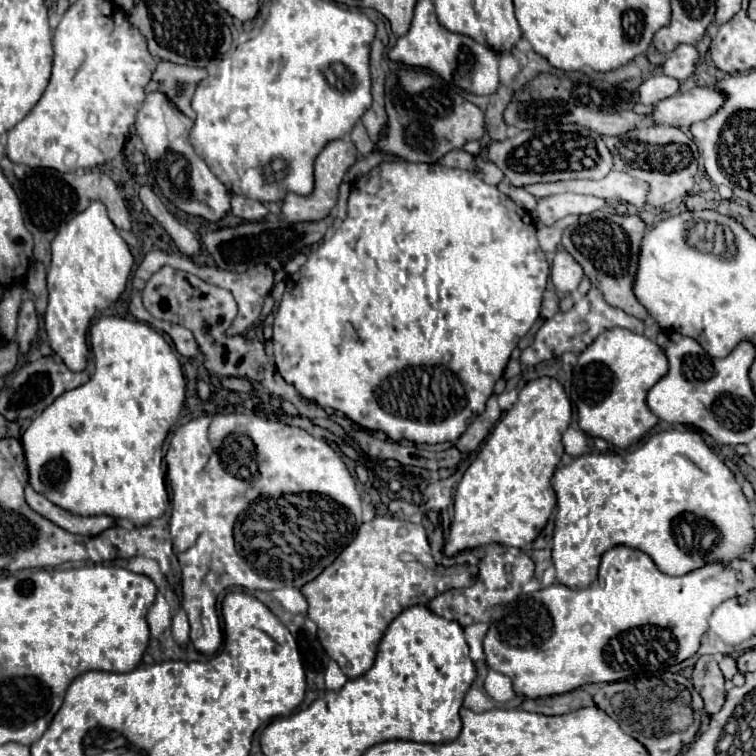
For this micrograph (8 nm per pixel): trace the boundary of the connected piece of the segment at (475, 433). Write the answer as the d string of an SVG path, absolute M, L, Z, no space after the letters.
M491 395L487 401L487 409L483 415L479 415L469 427L467 431L457 439L455 447L461 453L473 453L477 451L477 447L483 443L483 439L489 435L489 431L493 429L493 425L499 421L501 417L501 409L497 405L497 395Z

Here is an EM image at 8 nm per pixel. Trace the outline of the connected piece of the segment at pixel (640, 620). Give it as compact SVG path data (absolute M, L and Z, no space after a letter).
M619 545L619 547L613 547L609 549L607 553L603 553L601 557L601 565L599 565L599 577L597 581L594 581L587 587L587 589L571 589L571 587L565 587L561 583L555 583L543 591L535 591L531 595L521 595L517 601L505 605L501 609L501 613L495 617L495 621L491 623L487 635L485 635L485 641L483 641L483 647L485 647L485 657L487 657L487 665L493 669L493 671L499 671L507 677L511 677L513 681L513 689L515 693L523 695L523 697L547 697L547 695L557 695L557 693L567 693L567 691L573 691L577 687L583 687L583 685L589 685L589 683L613 683L613 681L625 681L625 679L637 679L637 677L649 677L653 673L659 673L659 671L665 671L667 667L671 665L677 665L685 659L689 659L693 653L697 653L699 649L699 643L701 643L701 637L707 633L709 629L709 615L713 613L713 609L735 597L735 585L739 583L737 579L737 571L721 561L713 561L709 565L703 565L701 569L693 569L693 573L685 573L681 577L671 577L671 575L665 575L661 573L655 563L651 561L649 555L645 555L643 551L637 551L637 549L631 549L631 547L625 547L625 545Z

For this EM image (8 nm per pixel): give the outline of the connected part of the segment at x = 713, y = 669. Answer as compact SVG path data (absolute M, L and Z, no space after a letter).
M713 655L699 657L699 661L691 673L691 681L693 681L693 687L697 689L697 693L703 697L705 711L709 715L717 713L725 703L727 685L725 685L725 679L723 679L721 669Z

